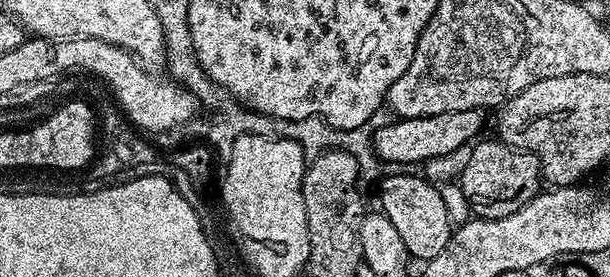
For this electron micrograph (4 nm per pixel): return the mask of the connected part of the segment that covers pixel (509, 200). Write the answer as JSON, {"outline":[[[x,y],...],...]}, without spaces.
{"outline":[[[500,139],[485,140],[478,140],[468,150],[469,158],[461,169],[459,184],[465,201],[477,217],[499,219],[503,215],[519,211],[519,207],[523,207],[532,197],[537,196],[543,185],[541,164],[533,153],[511,147]]]}

